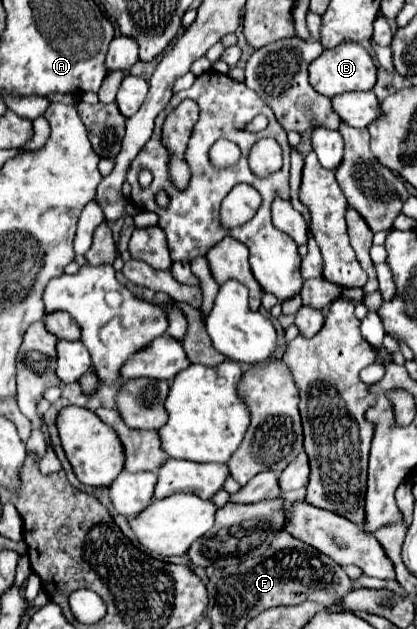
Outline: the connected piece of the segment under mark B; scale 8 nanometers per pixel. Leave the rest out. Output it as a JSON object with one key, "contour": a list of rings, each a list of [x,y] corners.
{"contour":[[[343,43],[333,49],[325,49],[309,65],[309,81],[315,91],[327,97],[335,97],[339,93],[349,93],[349,91],[369,91],[377,83],[377,67],[371,55],[359,43]]]}

